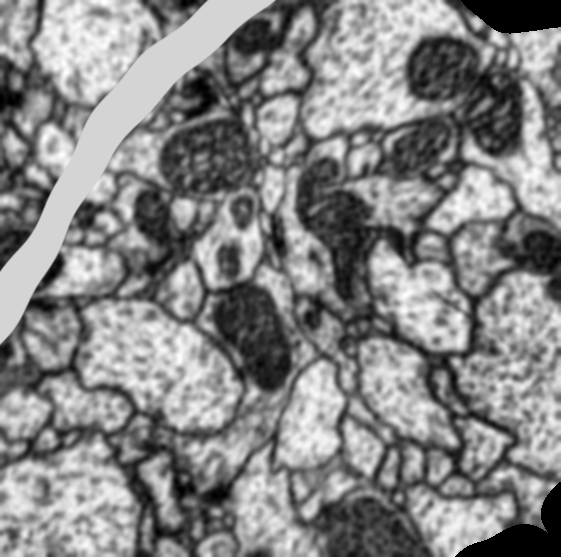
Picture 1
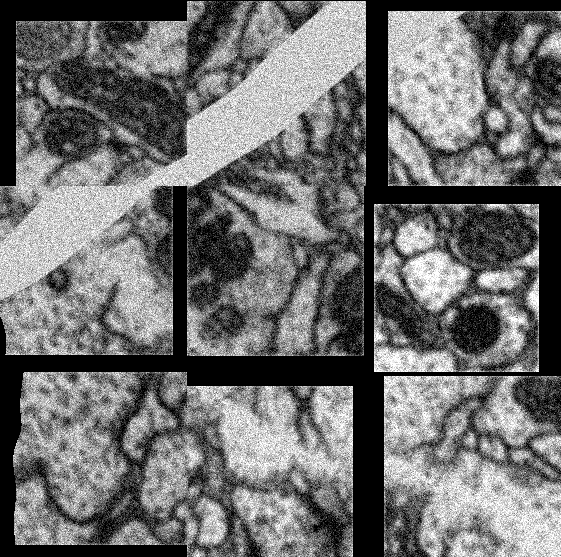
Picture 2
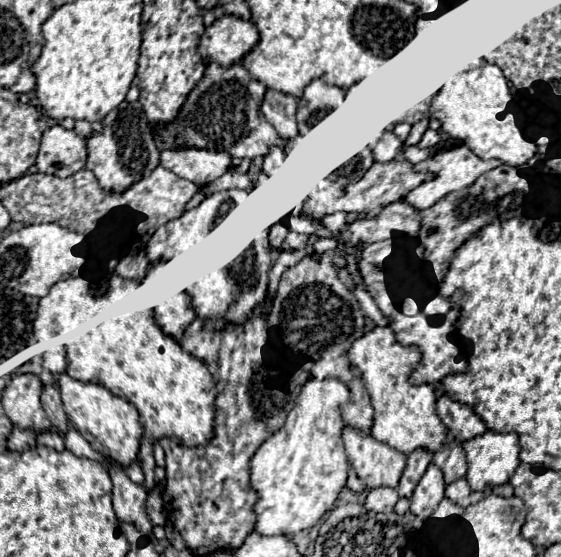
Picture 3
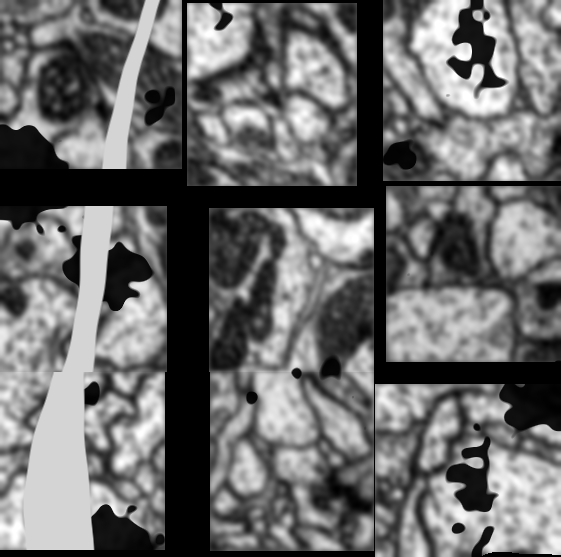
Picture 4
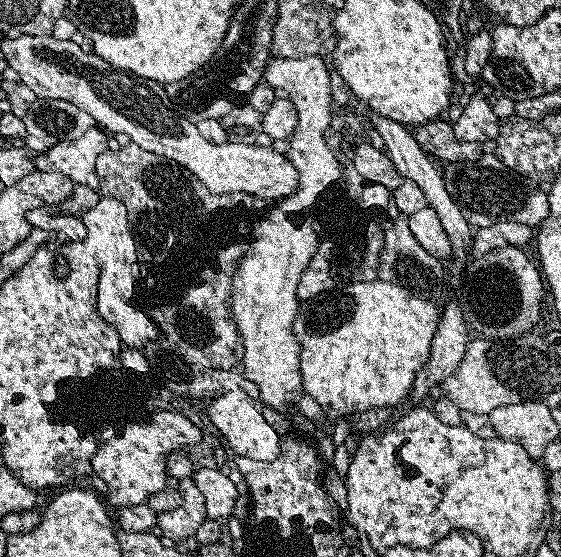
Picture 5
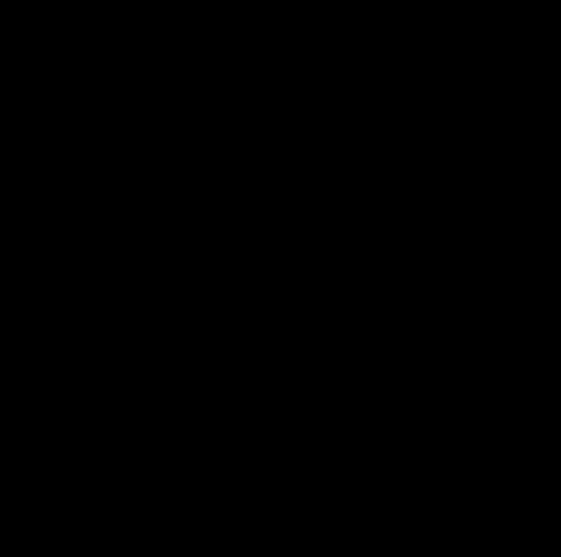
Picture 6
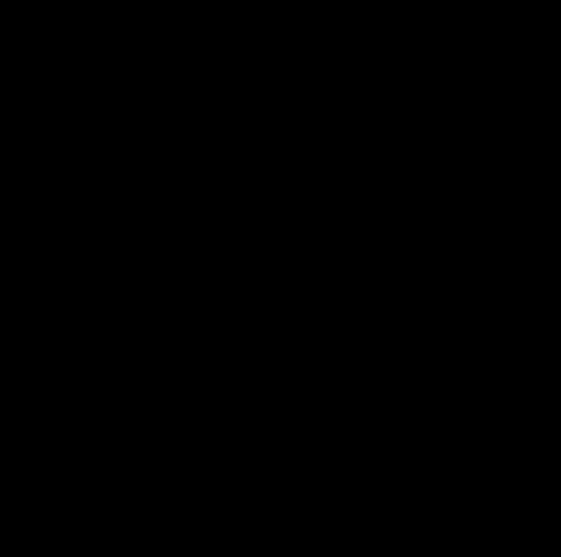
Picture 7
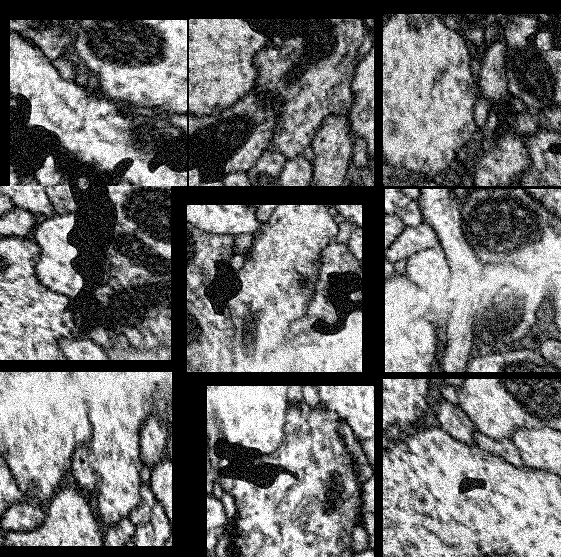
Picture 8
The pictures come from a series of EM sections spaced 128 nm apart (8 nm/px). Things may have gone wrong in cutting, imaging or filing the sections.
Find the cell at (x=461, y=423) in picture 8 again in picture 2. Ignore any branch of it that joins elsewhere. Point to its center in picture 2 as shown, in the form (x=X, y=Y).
(x=492, y=447)

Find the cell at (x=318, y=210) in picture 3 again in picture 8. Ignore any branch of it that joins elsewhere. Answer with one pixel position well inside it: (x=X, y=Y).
(x=161, y=240)

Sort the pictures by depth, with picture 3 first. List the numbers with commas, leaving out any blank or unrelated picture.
3, 1, 4, 2, 5, 8

